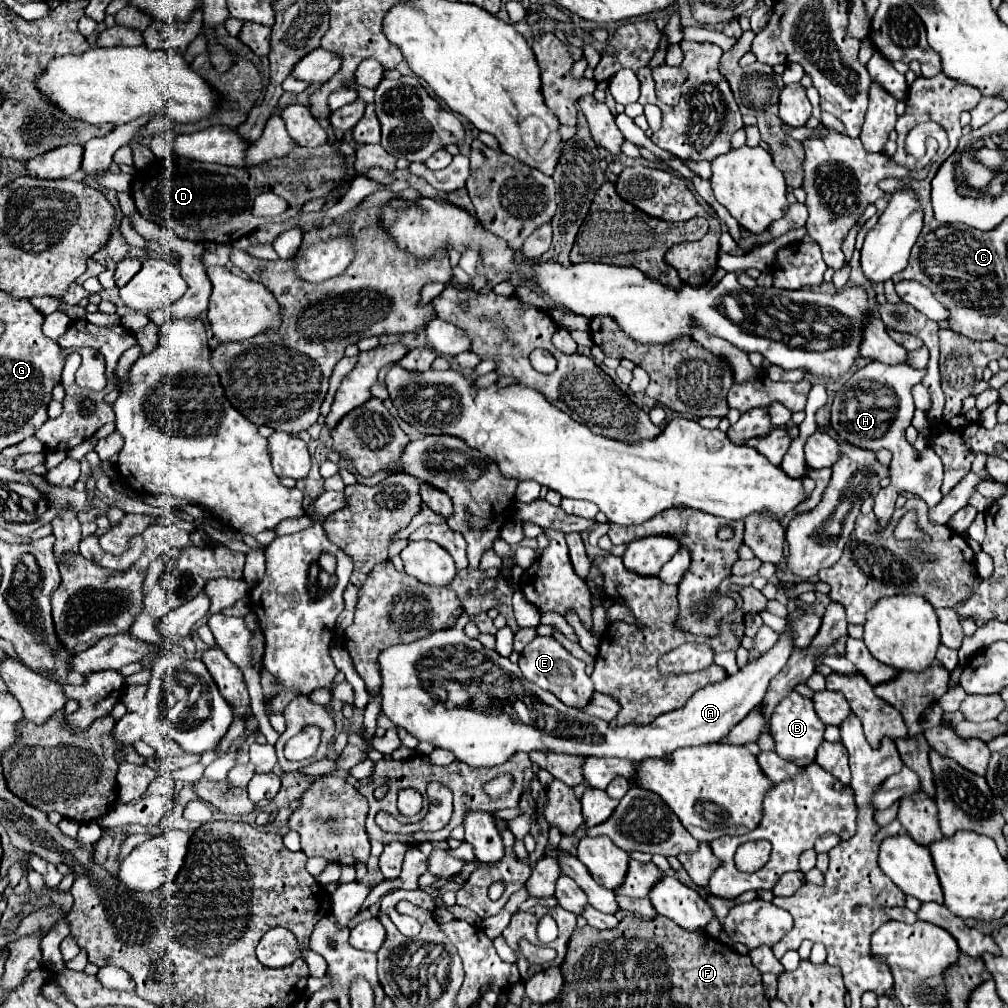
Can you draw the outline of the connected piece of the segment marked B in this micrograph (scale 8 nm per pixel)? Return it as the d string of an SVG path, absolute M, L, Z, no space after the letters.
M791 692L785 700L781 700L781 704L775 708L771 716L771 734L777 744L777 754L783 760L789 760L797 766L809 766L809 762L815 760L817 748L823 742L823 732L825 732L825 724L817 718L813 710L813 702L809 698L799 696L797 692Z

